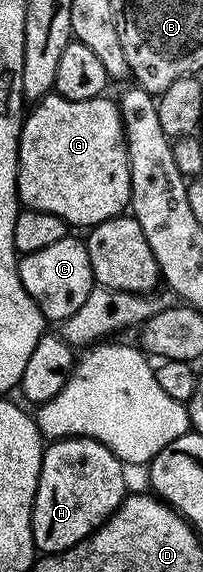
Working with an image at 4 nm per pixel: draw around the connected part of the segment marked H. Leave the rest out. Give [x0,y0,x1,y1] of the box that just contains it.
[32,437,129,555]

